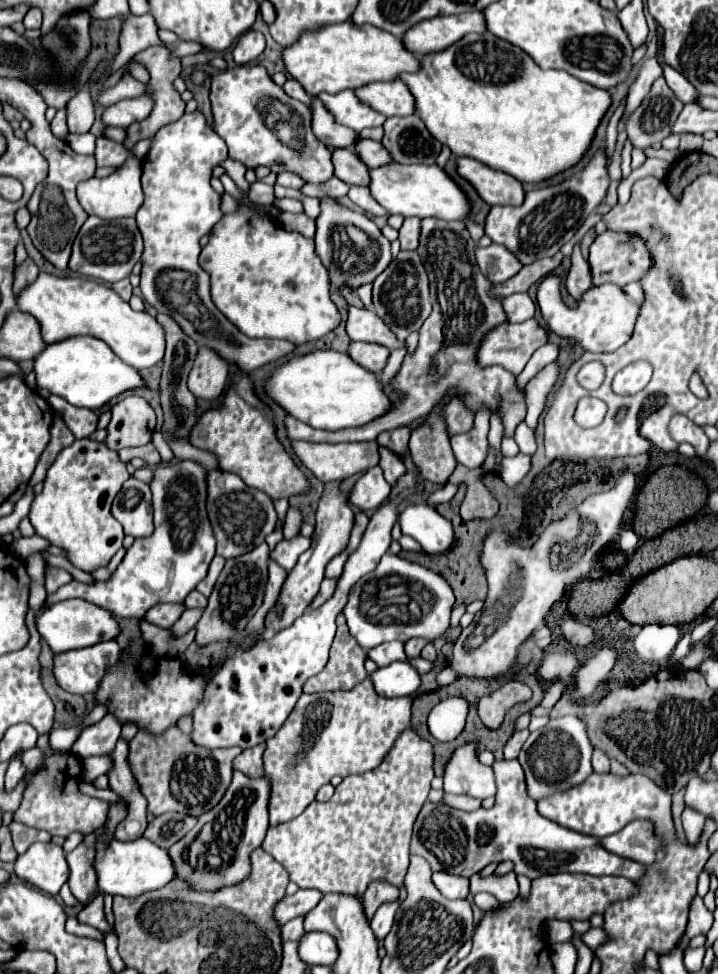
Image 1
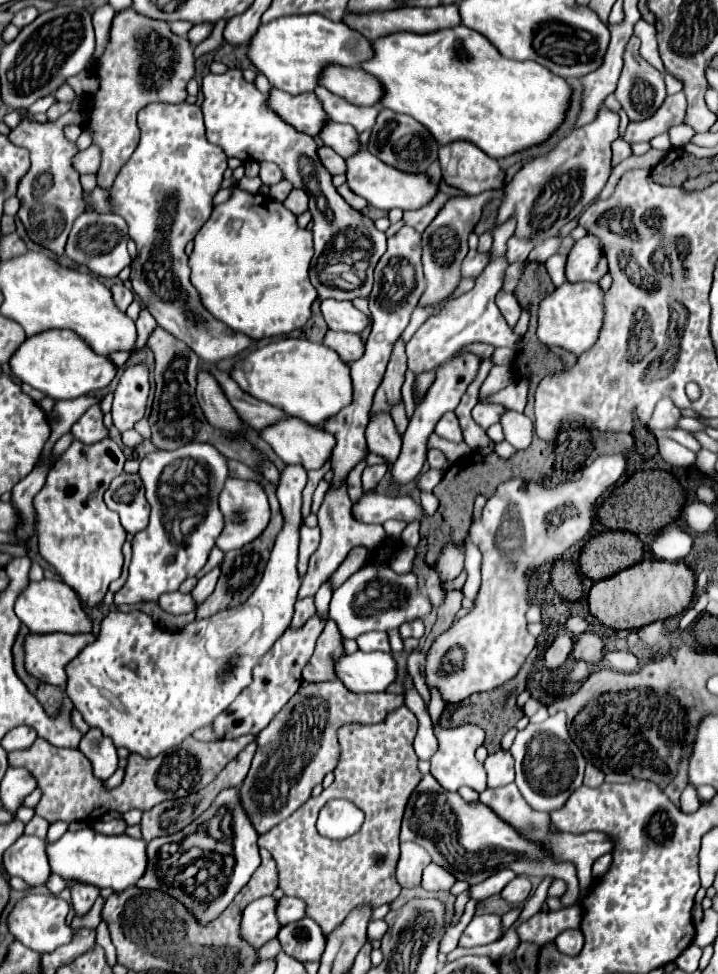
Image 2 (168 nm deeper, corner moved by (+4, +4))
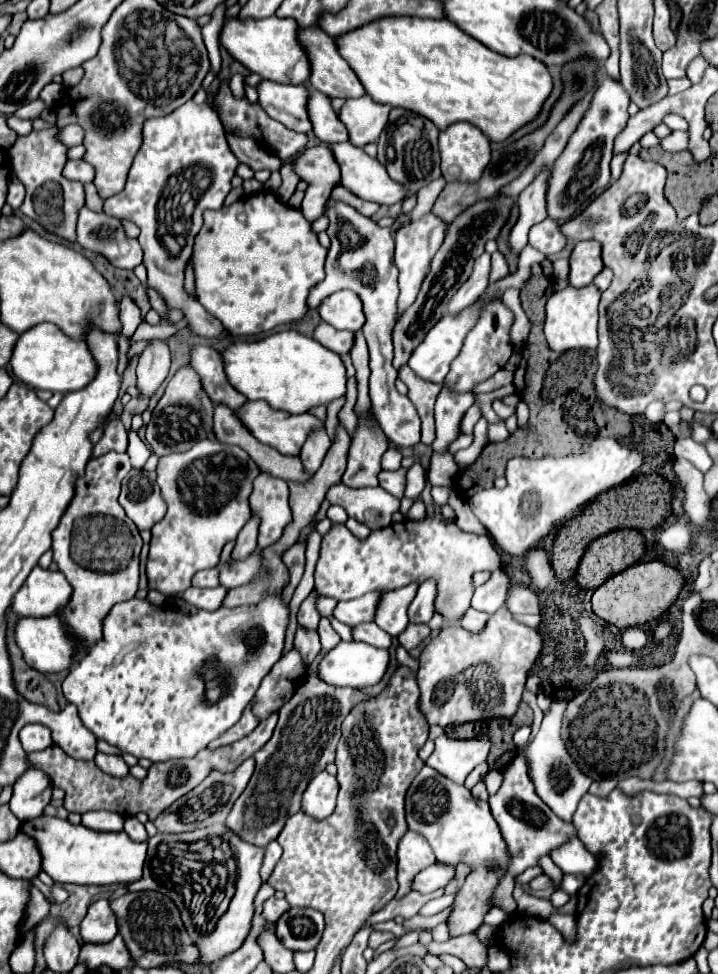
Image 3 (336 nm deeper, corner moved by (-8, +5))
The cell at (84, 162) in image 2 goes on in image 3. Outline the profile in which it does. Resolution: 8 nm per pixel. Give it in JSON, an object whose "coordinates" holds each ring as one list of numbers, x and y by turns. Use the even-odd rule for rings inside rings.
{"coordinates":[[67,160,65,168,63,168,63,176,67,180,75,180,75,182,91,182,95,176,95,170,85,162,85,160]]}

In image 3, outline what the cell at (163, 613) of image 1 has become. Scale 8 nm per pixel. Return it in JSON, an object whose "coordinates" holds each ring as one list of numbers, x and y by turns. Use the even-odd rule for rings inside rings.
{"coordinates":[[217,586,211,590,201,590,201,588,189,588,183,592,183,600,201,608,201,610,219,610,223,606,223,600,227,596,227,588]]}

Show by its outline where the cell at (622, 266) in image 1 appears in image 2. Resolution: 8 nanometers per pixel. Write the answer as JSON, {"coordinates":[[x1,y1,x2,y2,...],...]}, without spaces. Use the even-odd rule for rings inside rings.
{"coordinates":[[587,235,575,243,567,257,567,281,599,281,607,273,607,259,601,241]]}

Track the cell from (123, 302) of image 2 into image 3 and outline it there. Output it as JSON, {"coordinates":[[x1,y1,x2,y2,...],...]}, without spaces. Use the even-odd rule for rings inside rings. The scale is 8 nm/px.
{"coordinates":[[127,296,119,302,119,320,121,320,121,336,131,338,137,326,141,324,141,312]]}

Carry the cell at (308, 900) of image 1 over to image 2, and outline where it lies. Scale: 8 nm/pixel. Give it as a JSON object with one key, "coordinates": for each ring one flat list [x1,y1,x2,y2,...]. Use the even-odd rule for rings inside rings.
{"coordinates":[[273,895,255,899,243,911,241,933,255,947,261,947,271,937,275,937,279,933,279,929,281,929,281,923,277,919,277,899]]}

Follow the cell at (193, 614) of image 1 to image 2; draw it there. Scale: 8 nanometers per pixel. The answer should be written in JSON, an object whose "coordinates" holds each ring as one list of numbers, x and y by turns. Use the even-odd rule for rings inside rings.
{"coordinates":[[215,567,215,569,209,571,205,577,199,579,197,587,191,591,191,597,193,597,195,605,201,605,201,603,203,603,203,601,213,593,217,579,219,579,219,567]]}

